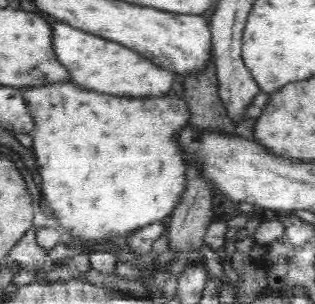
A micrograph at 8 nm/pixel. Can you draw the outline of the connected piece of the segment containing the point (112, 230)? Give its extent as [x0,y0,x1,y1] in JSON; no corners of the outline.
[21,80,191,255]

